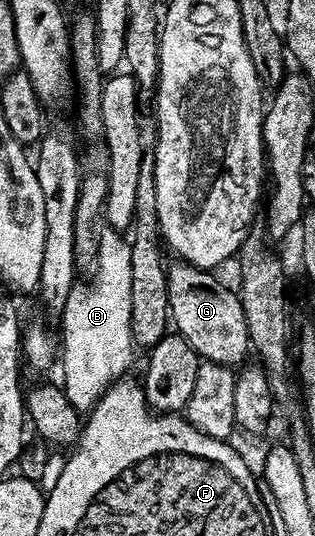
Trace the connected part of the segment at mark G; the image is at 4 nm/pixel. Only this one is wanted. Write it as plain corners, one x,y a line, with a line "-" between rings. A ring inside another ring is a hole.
173,261
168,264
167,272
169,313
176,334
182,335
187,345
191,345
206,363
232,368
244,364
250,358
251,346
238,292
232,286
224,287
212,270
193,267
190,263

